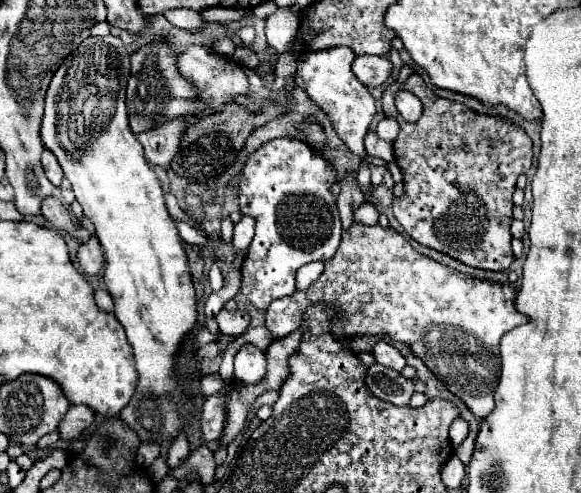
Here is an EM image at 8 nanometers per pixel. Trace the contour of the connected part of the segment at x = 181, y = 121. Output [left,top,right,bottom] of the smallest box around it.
[138,115,200,171]

